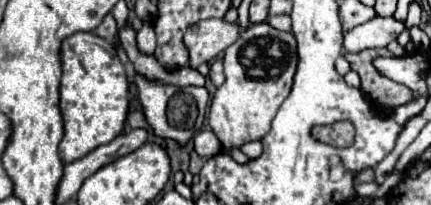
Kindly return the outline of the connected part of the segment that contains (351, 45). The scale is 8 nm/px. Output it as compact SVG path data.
M374 17L344 33L344 51L360 53L372 47L386 47L398 37L400 31L404 31L404 23L396 21L394 17Z

